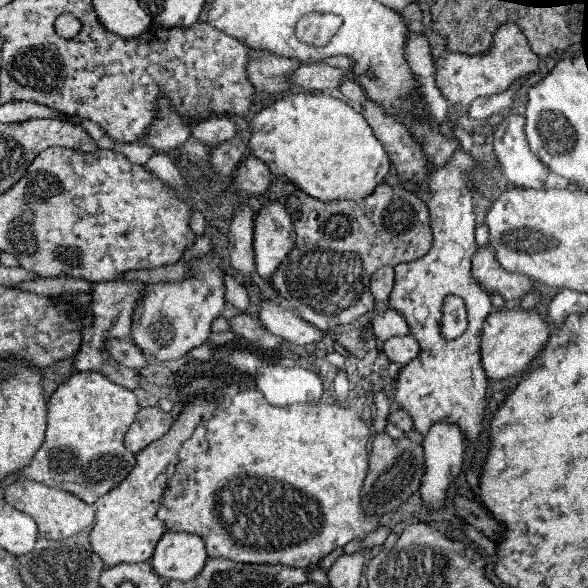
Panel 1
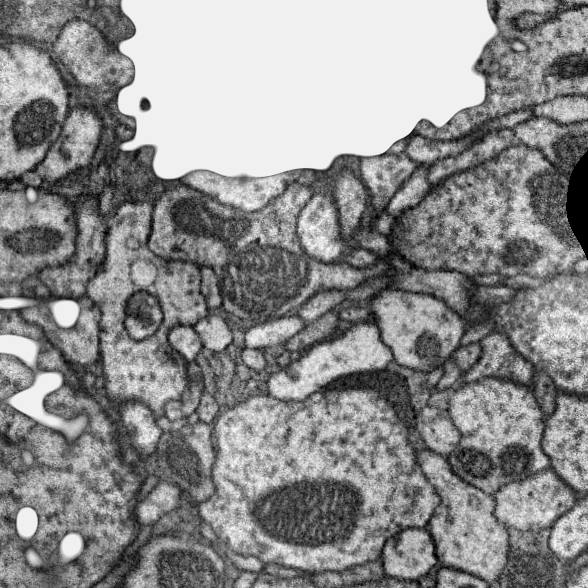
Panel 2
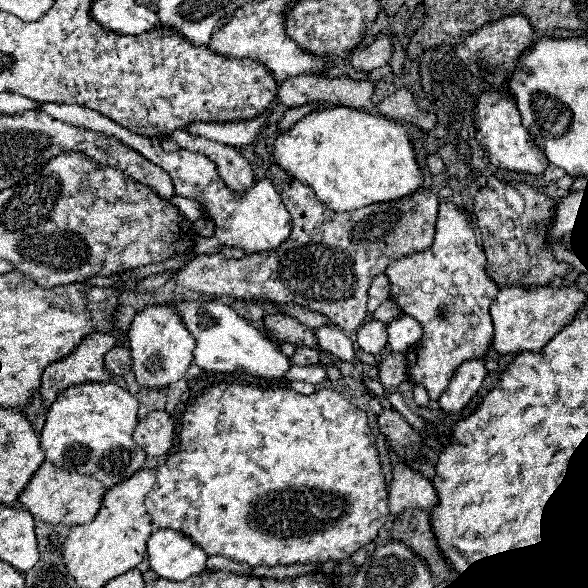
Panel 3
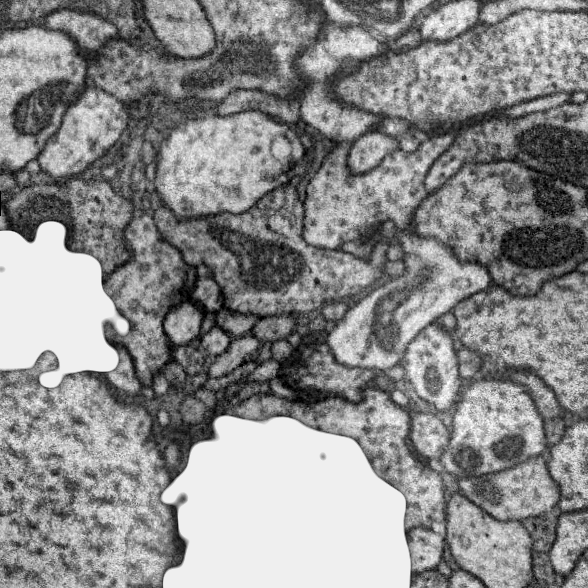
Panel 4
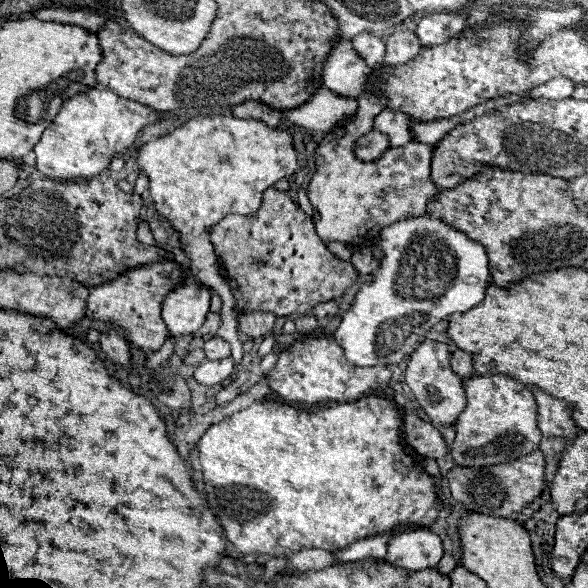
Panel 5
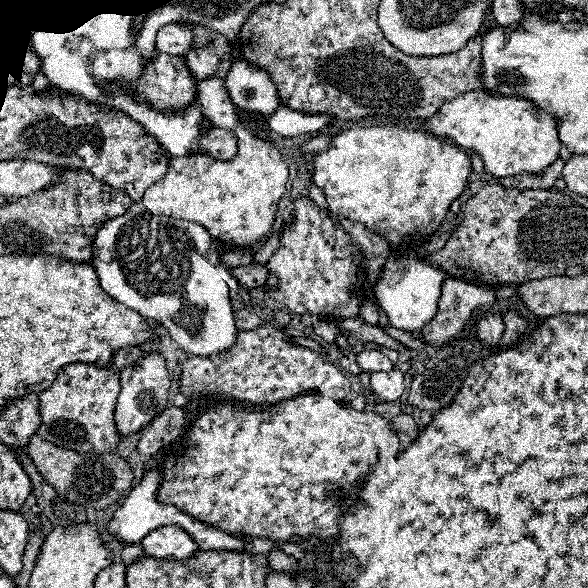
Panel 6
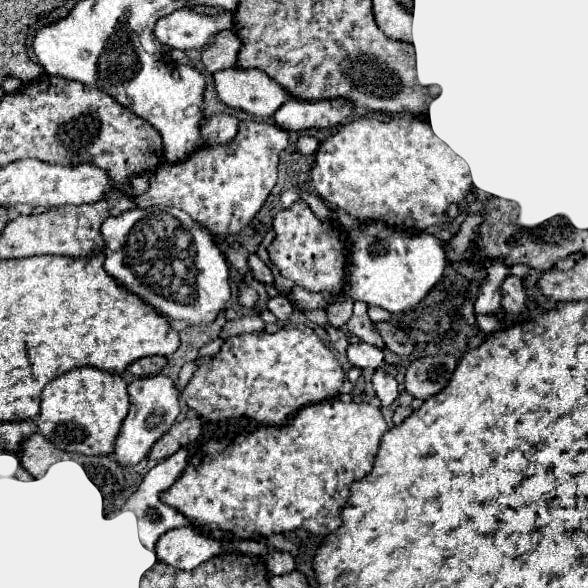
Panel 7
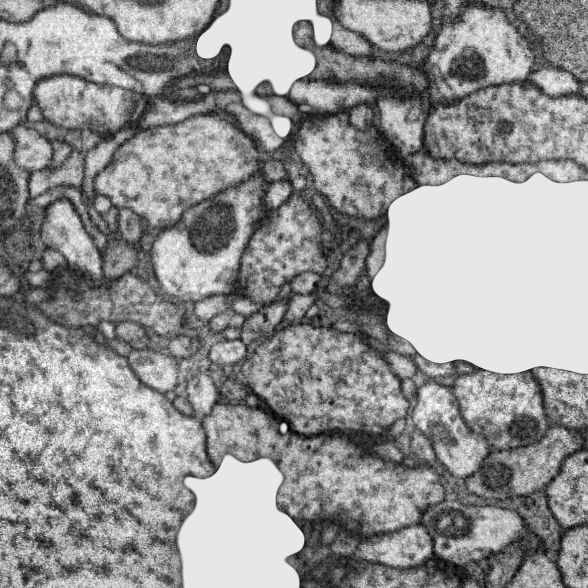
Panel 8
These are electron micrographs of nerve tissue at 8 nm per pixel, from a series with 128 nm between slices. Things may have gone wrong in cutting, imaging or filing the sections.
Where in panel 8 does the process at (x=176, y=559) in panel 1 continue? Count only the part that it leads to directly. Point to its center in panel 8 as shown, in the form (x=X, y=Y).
(x=411, y=547)

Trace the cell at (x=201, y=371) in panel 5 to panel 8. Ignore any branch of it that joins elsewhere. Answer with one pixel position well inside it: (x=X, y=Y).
(x=203, y=395)

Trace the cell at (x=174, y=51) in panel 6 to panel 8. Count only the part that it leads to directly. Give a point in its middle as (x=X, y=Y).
(x=392, y=24)

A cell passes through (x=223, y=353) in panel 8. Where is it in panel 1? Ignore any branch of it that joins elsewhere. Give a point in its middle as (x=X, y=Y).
(x=388, y=323)

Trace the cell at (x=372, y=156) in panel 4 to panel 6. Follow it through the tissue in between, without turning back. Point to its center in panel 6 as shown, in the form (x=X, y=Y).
(x=216, y=143)

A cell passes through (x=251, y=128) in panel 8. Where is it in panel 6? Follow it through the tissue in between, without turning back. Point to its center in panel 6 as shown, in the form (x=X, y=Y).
(x=283, y=122)

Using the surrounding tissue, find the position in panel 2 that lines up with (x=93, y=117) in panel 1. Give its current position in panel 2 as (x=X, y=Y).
(x=494, y=117)

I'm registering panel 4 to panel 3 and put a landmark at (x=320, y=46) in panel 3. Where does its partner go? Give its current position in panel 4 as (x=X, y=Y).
(x=267, y=46)

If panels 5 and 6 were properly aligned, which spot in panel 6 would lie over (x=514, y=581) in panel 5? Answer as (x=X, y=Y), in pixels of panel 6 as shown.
(x=66, y=574)

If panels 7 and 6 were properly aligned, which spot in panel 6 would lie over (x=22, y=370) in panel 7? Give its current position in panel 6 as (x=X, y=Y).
(x=15, y=363)

